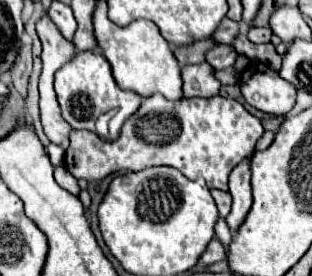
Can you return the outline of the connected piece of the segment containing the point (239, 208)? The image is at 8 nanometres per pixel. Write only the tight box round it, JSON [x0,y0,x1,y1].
[226,158,252,232]

